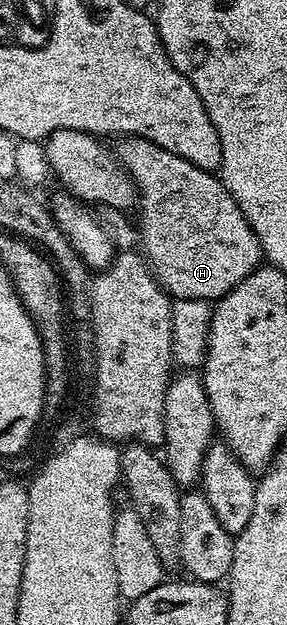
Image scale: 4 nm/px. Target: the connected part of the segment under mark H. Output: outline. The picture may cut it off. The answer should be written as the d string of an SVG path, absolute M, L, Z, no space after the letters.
M124 137L114 145L116 158L124 170L132 176L138 190L138 241L142 252L156 275L156 281L169 297L182 299L202 299L215 303L225 297L246 275L260 268L260 244L262 238L252 228L249 214L226 191L224 182L215 172L194 167L186 159L150 143L145 137Z

